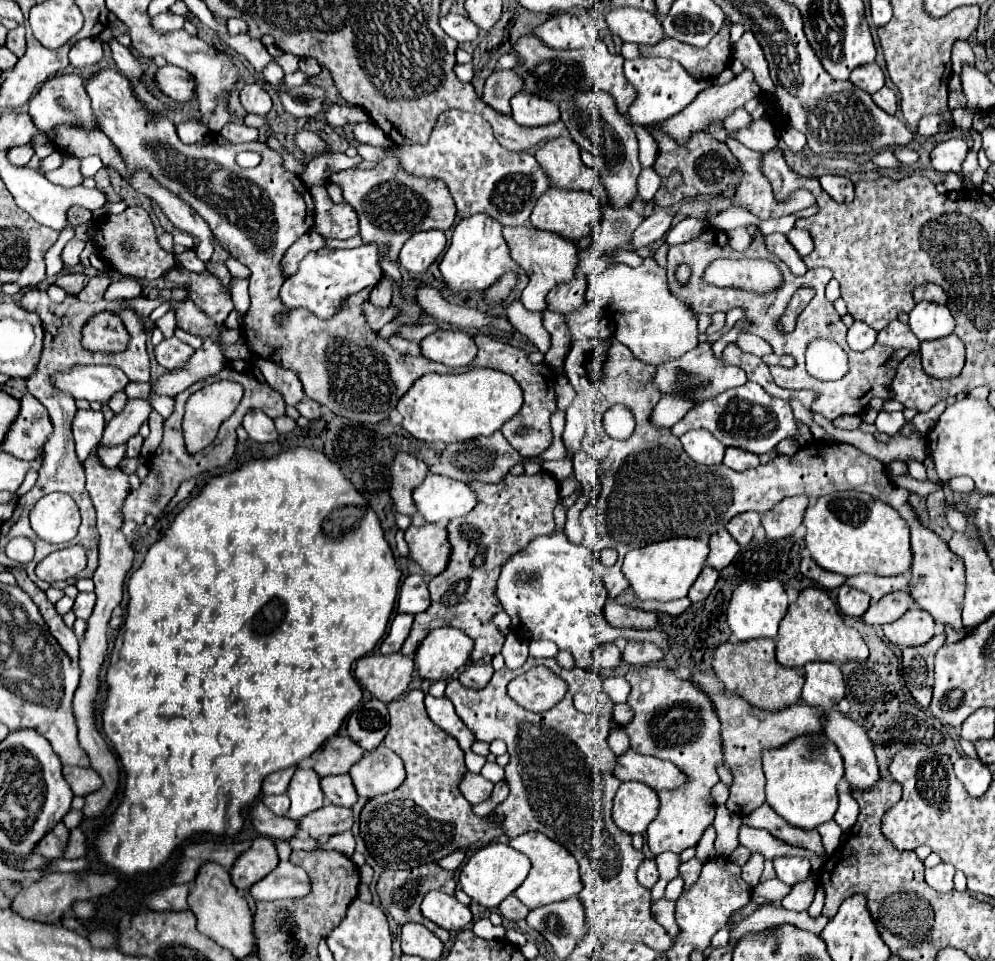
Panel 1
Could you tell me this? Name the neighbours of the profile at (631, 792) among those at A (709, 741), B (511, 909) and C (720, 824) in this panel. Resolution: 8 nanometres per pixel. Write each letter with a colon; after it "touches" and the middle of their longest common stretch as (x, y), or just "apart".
A: touches (656, 814)
B: apart
C: apart

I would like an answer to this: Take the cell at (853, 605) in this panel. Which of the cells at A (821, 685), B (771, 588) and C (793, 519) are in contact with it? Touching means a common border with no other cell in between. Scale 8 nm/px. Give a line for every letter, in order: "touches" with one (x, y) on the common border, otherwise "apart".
A: apart
B: apart
C: apart

